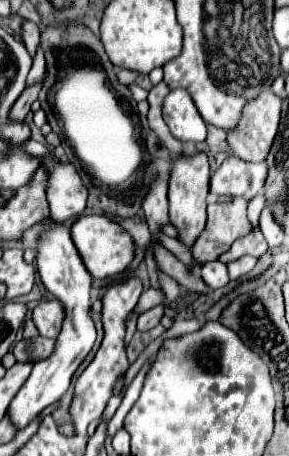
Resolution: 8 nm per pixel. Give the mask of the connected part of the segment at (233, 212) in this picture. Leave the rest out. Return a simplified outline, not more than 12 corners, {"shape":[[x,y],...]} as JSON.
{"shape":[[246,201],[208,205],[208,223],[192,247],[200,269],[252,229]]}

